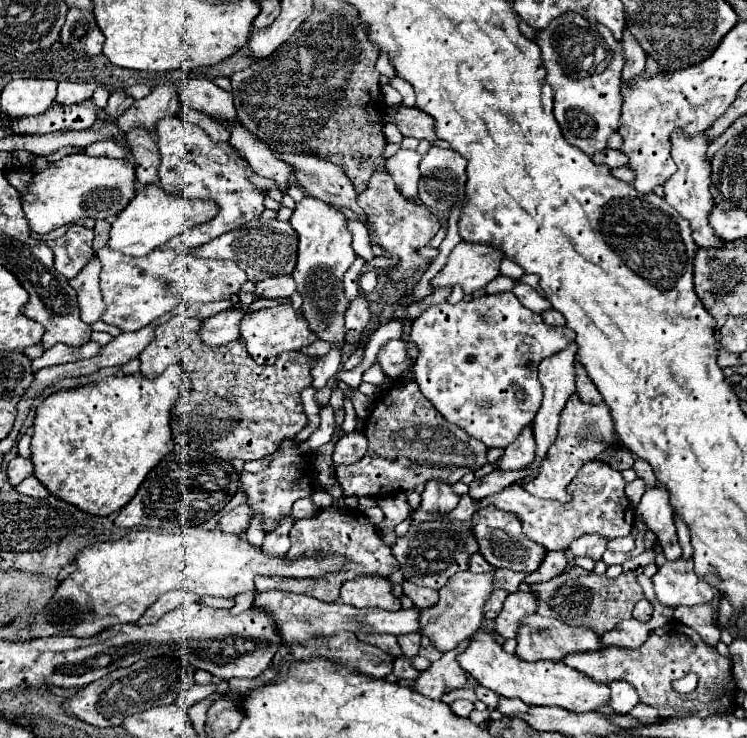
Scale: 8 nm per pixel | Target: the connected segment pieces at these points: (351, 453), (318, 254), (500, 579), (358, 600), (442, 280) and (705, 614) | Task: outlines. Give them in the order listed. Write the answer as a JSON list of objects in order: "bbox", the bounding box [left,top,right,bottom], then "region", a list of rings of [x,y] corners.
[{"bbox":[333,431,367,465],"region":[[[353,431],[353,433],[345,433],[337,445],[335,445],[335,453],[333,453],[333,463],[335,465],[349,465],[349,463],[357,463],[367,451],[367,439],[363,433]]]},{"bbox":[289,197,357,349],"region":[[[305,197],[297,203],[289,221],[299,235],[299,259],[291,277],[295,279],[297,291],[303,299],[303,317],[309,323],[309,331],[313,331],[317,339],[331,343],[333,349],[343,349],[343,317],[349,307],[343,289],[343,275],[357,257],[351,247],[351,233],[345,227],[345,215],[315,197]]]},{"bbox":[495,569,527,593],"region":[[[507,569],[505,571],[497,571],[495,589],[505,589],[509,593],[515,593],[525,577],[527,575],[523,575],[523,573],[513,573],[513,571],[507,571]]]},{"bbox":[341,575,401,611],"region":[[[359,575],[345,581],[341,601],[353,607],[385,607],[385,611],[401,609],[401,601],[393,595],[393,585],[387,577]]]},{"bbox":[431,241,503,295],"region":[[[461,241],[447,257],[445,267],[433,277],[431,285],[433,289],[437,289],[453,287],[459,283],[465,295],[471,295],[499,275],[501,259],[503,253],[495,245]]]},{"bbox":[675,603,721,647],"region":[[[709,603],[697,607],[675,607],[675,621],[685,623],[693,631],[697,631],[701,639],[713,647],[721,641],[721,631],[713,623],[713,609]]]}]

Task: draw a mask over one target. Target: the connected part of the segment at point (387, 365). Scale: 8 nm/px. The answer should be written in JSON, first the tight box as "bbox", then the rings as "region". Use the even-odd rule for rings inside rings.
{"bbox":[375,339,409,379],"region":[[[393,339],[385,347],[379,349],[375,363],[381,365],[381,369],[387,377],[397,379],[405,371],[405,367],[409,367],[409,359],[405,355],[405,349],[407,349],[407,345],[401,339]]]}

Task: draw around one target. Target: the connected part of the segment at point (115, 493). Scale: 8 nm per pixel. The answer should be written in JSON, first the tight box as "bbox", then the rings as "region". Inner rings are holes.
{"bbox":[33,365,189,515],"region":[[[169,365],[155,379],[115,375],[93,385],[53,393],[37,407],[35,415],[33,475],[51,495],[89,515],[119,513],[133,499],[145,475],[173,451],[169,413],[179,397],[189,393],[189,379],[179,365]]]}

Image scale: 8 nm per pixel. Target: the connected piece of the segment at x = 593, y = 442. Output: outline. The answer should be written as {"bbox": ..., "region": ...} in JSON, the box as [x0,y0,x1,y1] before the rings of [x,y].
{"bbox":[523,393,633,503],"region":[[[573,393],[569,397],[565,409],[561,411],[557,439],[555,439],[553,447],[549,447],[549,455],[545,455],[545,463],[541,463],[541,471],[537,473],[537,477],[533,481],[525,483],[523,489],[541,499],[553,499],[553,501],[567,503],[571,499],[567,493],[567,485],[575,479],[577,471],[583,467],[583,463],[603,461],[601,455],[605,451],[609,451],[607,463],[613,469],[625,471],[625,469],[633,467],[633,455],[629,451],[621,449],[619,443],[615,441],[615,429],[613,429],[613,419],[611,419],[609,407],[605,403],[599,403],[599,405],[583,403],[579,399],[579,395]]]}

